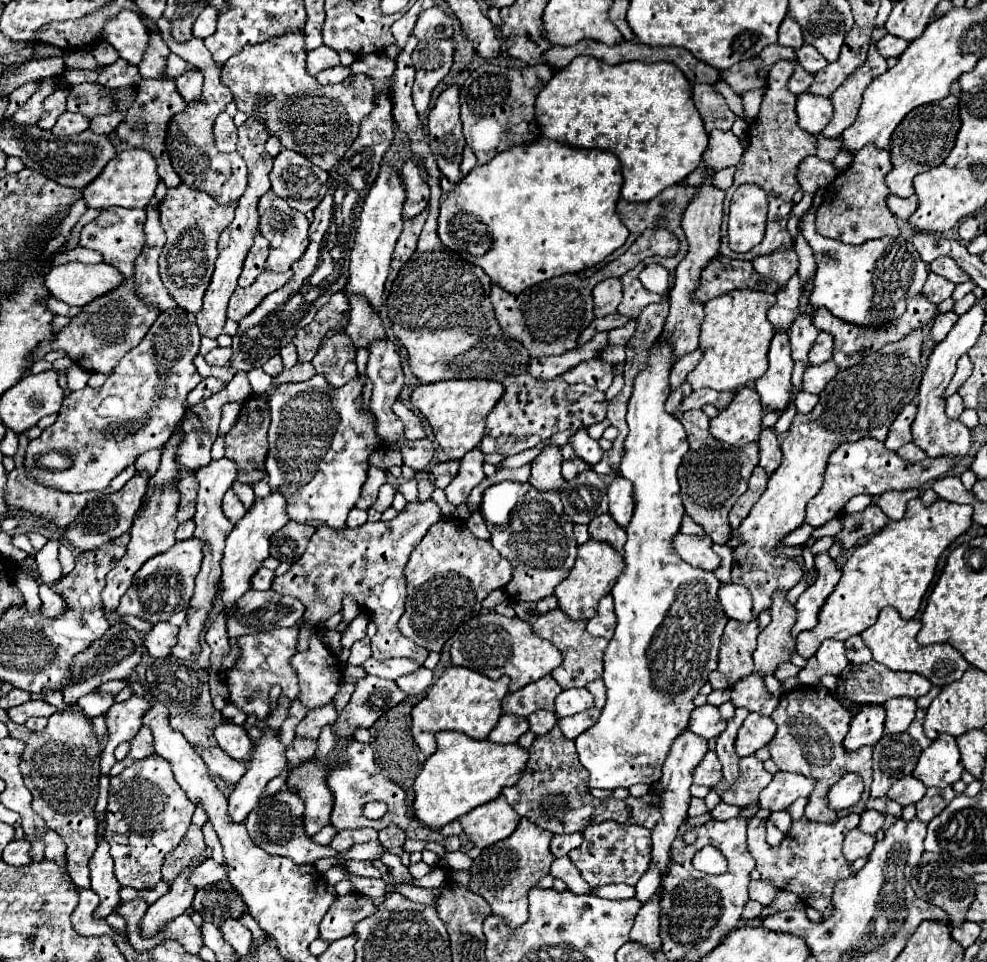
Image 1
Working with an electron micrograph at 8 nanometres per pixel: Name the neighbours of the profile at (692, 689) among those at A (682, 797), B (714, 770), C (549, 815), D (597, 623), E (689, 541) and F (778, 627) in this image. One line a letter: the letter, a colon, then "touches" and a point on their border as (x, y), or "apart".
A: touches (668, 754)
B: apart
C: touches (581, 764)
D: touches (614, 614)
E: touches (684, 560)
F: apart

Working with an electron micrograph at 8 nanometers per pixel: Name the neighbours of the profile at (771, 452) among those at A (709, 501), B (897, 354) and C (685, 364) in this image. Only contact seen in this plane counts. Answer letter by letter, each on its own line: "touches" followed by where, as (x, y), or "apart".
A: touches (759, 452)
B: touches (781, 462)
C: apart

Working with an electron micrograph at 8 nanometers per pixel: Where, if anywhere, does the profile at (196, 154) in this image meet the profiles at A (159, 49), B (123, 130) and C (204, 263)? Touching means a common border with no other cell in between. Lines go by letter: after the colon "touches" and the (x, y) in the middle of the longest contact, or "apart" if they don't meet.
A: touches (164, 40)
B: touches (166, 145)
C: touches (208, 194)

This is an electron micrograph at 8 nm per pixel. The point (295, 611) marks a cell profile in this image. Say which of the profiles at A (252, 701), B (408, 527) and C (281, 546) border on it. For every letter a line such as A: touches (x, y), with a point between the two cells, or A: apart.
A: touches (267, 630)
B: touches (292, 596)
C: apart

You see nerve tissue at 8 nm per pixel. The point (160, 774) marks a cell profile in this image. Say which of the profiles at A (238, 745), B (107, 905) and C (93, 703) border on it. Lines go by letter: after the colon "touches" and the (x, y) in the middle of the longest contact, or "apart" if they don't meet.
A: apart
B: touches (113, 860)
C: apart

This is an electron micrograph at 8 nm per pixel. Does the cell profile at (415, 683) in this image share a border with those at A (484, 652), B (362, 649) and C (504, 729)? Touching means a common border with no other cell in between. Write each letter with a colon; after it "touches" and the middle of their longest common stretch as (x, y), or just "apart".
A: apart
B: apart
C: apart

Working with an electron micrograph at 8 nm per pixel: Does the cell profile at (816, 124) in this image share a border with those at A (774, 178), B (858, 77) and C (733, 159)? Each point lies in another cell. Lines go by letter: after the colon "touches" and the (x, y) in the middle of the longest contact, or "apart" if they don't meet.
A: touches (797, 120)
B: touches (830, 117)
C: apart

